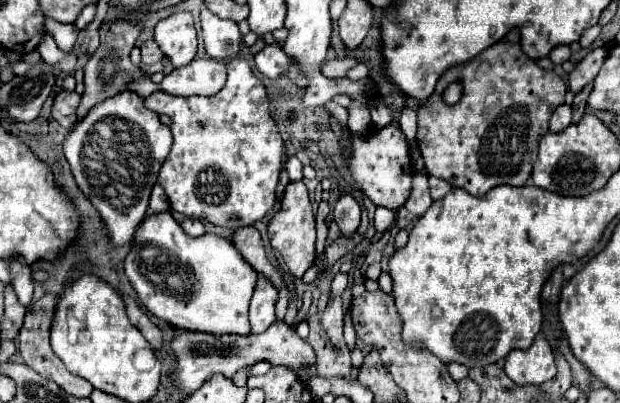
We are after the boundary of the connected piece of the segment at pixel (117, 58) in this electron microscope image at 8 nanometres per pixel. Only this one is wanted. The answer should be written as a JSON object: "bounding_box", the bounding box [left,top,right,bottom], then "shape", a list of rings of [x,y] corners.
{"bounding_box":[76,21,164,125],"shape":[[[106,21],[100,27],[100,47],[96,49],[96,53],[88,59],[88,63],[84,67],[84,73],[86,73],[84,75],[84,85],[86,85],[86,89],[84,89],[80,105],[76,109],[76,113],[78,113],[76,125],[80,123],[80,119],[84,119],[88,115],[90,109],[94,109],[94,105],[126,91],[128,83],[136,81],[136,79],[144,79],[144,77],[150,77],[154,83],[160,83],[164,79],[164,73],[146,75],[138,65],[134,65],[130,61],[130,49],[134,47],[138,35],[140,35],[140,25],[134,25],[132,21],[114,21],[114,23]]]}

